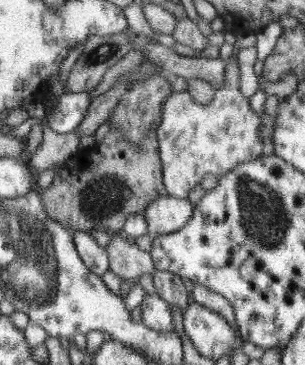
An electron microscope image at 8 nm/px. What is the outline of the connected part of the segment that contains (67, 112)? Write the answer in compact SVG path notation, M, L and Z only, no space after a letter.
M65 92L59 97L49 94L44 104L48 105L49 103L54 103L54 105L47 111L49 112L48 125L57 133L64 134L78 129L80 123L88 116L93 100L91 101L88 92Z

